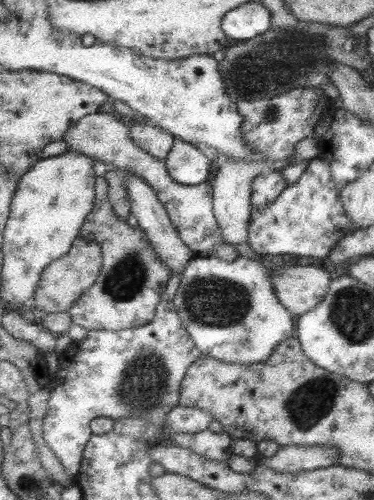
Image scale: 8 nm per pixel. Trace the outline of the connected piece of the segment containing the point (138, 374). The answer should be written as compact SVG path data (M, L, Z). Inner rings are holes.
M163 300L156 311L156 318L140 328L124 329L118 332L88 331L83 340L75 342L72 349L60 355L60 370L56 374L56 383L51 390L43 434L46 445L52 447L70 475L77 476L80 473L84 450L93 437L91 423L97 417L109 417L115 420L139 417L150 419L162 431L164 445L188 448L194 453L217 462L229 461L234 439L224 430L219 433L205 429L194 435L174 434L167 426L167 415L179 405L182 380L187 377L191 366L203 357L203 351L196 344L191 343L190 333L184 329L184 323L173 301Z

